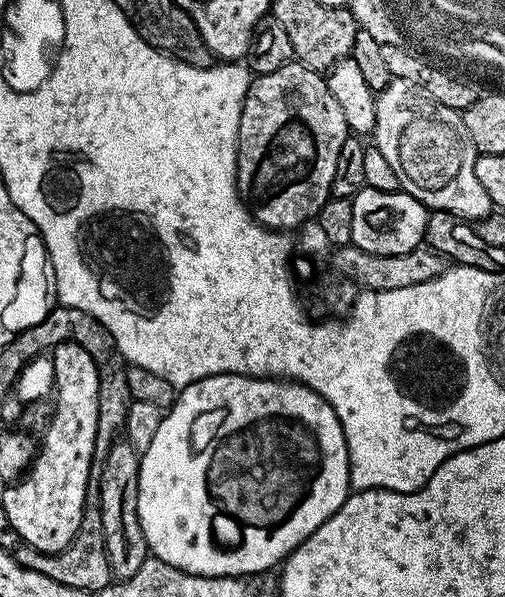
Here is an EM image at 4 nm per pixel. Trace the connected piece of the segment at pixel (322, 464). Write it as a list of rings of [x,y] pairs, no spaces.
[[[218,374],[207,376],[193,384],[179,389],[175,402],[164,412],[158,426],[158,435],[150,442],[150,450],[140,457],[140,477],[136,479],[136,513],[140,519],[140,529],[148,543],[148,551],[153,557],[183,572],[199,576],[235,576],[249,578],[255,572],[264,572],[267,568],[275,569],[287,560],[293,552],[326,518],[333,516],[346,502],[350,494],[350,466],[348,465],[348,447],[338,414],[312,388],[291,380],[265,378],[262,376],[235,376]]]

